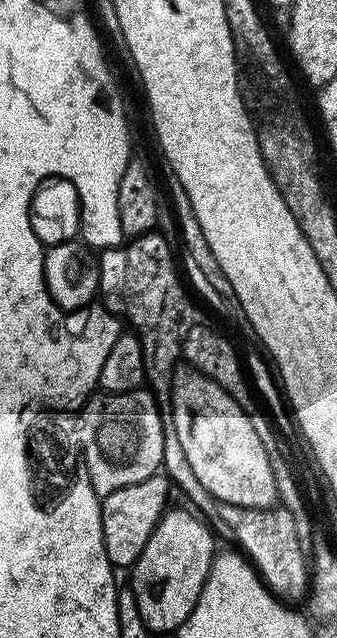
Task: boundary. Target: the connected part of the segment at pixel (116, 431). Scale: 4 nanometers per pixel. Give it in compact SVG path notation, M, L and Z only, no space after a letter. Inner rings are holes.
M143 388L119 394L95 393L86 399L85 406L76 414L76 437L82 452L82 459L88 468L88 480L98 494L99 499L108 497L120 488L128 488L128 484L140 484L140 480L148 480L162 470L162 457L167 431L162 430L163 411L156 404L149 389Z

